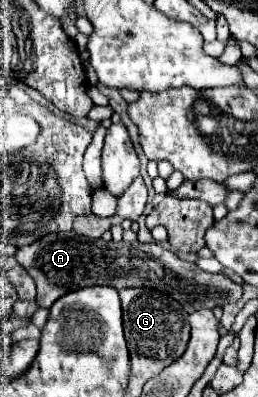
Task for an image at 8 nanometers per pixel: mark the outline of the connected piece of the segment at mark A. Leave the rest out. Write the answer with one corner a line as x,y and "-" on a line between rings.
66,231
40,237
32,245
20,247
16,251
16,259
18,263
22,263
22,267
26,267
26,271
36,281
38,305
44,309
50,309
58,297
88,285
110,285
116,289
154,287
178,299
188,313
200,311
200,307
214,309
216,305
234,303
242,297
242,287
232,279
200,271
194,263
180,259
176,253
164,249
160,243
150,245
144,245
140,241
104,243
104,239
92,239
78,235
76,231

